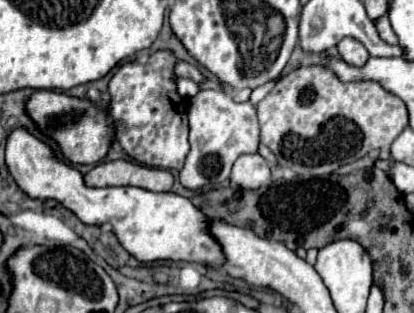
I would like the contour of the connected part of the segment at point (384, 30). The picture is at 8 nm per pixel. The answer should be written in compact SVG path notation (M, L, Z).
M383 16L381 20L377 20L377 30L379 30L379 36L387 42L387 44L397 44L397 38L395 38L395 32L391 30L391 24L387 22L387 16Z

